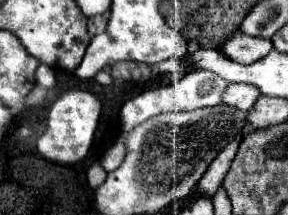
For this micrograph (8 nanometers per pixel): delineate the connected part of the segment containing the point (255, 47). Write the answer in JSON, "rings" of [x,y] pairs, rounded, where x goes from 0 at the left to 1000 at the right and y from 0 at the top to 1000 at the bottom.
{"rings":[[[819,140],[764,214],[764,233],[778,242],[778,260],[792,260],[799,279],[813,279],[826,298],[875,298],[875,288],[917,270],[944,233],[944,195],[924,177],[882,177],[882,167],[861,167],[861,158]]]}

